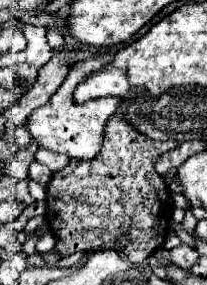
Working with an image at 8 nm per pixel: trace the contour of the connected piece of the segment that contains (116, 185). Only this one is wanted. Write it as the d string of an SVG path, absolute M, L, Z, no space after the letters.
M123 101L119 113L109 119L97 157L91 161L73 159L49 181L45 219L55 237L55 251L61 257L117 247L133 263L143 263L167 237L175 207L165 179L155 173L153 165L163 153L175 149L179 141L147 139L125 119L127 107L129 103Z

